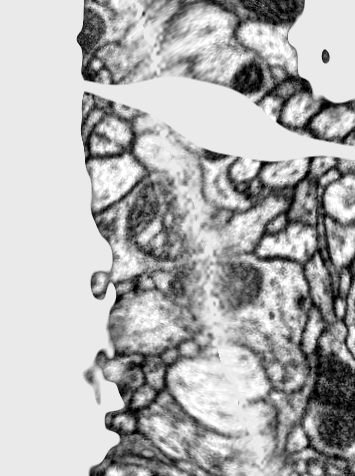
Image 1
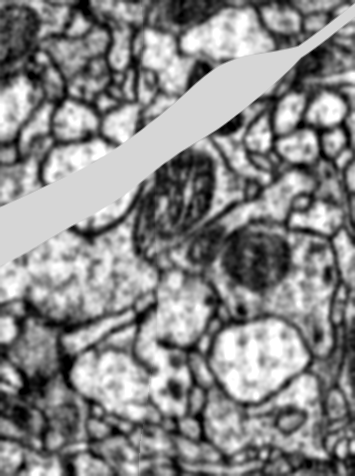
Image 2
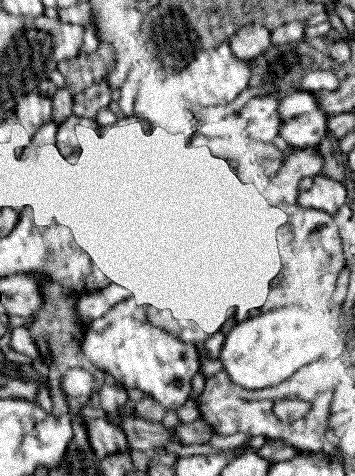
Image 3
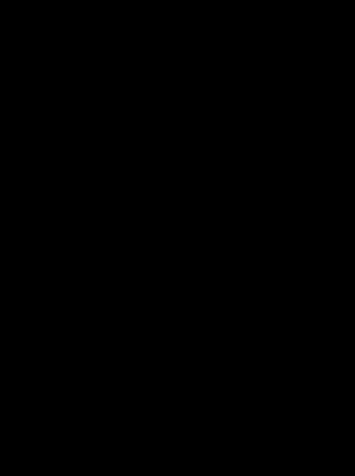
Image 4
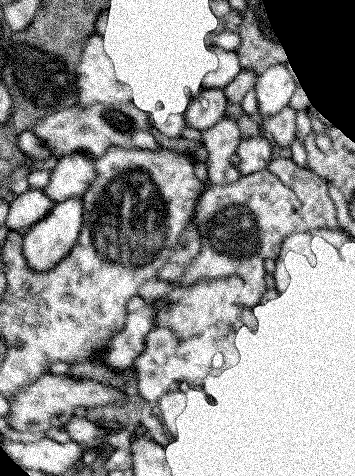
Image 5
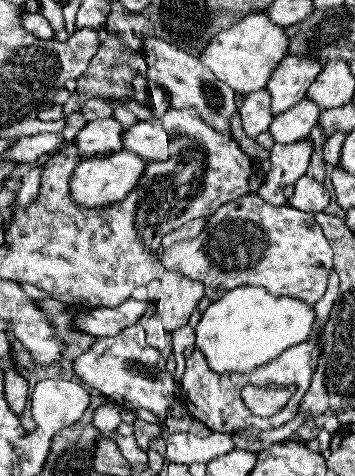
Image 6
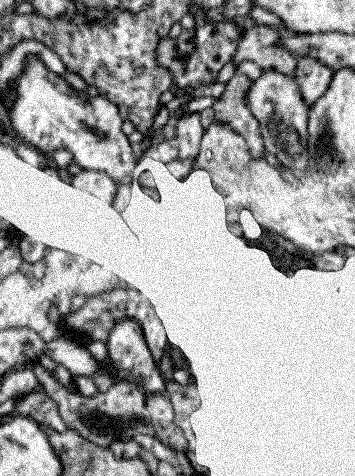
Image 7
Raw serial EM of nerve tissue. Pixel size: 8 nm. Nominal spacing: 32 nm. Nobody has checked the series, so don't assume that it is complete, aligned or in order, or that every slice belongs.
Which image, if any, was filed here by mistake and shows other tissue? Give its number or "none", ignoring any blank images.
7

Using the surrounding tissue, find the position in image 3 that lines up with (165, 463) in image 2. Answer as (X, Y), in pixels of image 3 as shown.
(165, 454)

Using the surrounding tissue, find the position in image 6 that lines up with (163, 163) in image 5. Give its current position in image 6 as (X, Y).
(225, 154)

